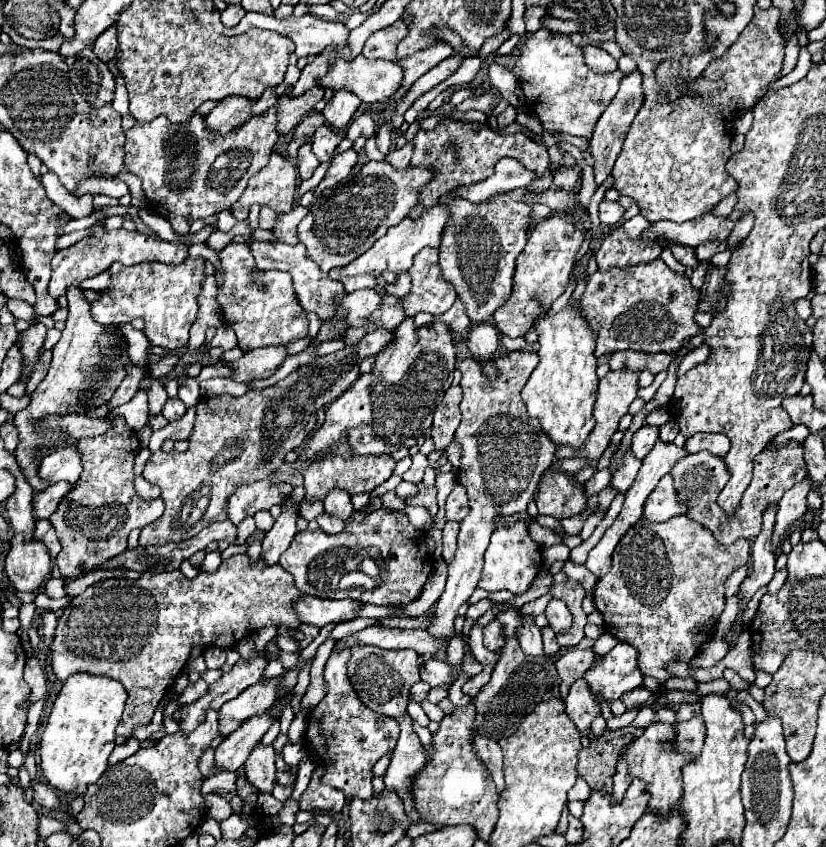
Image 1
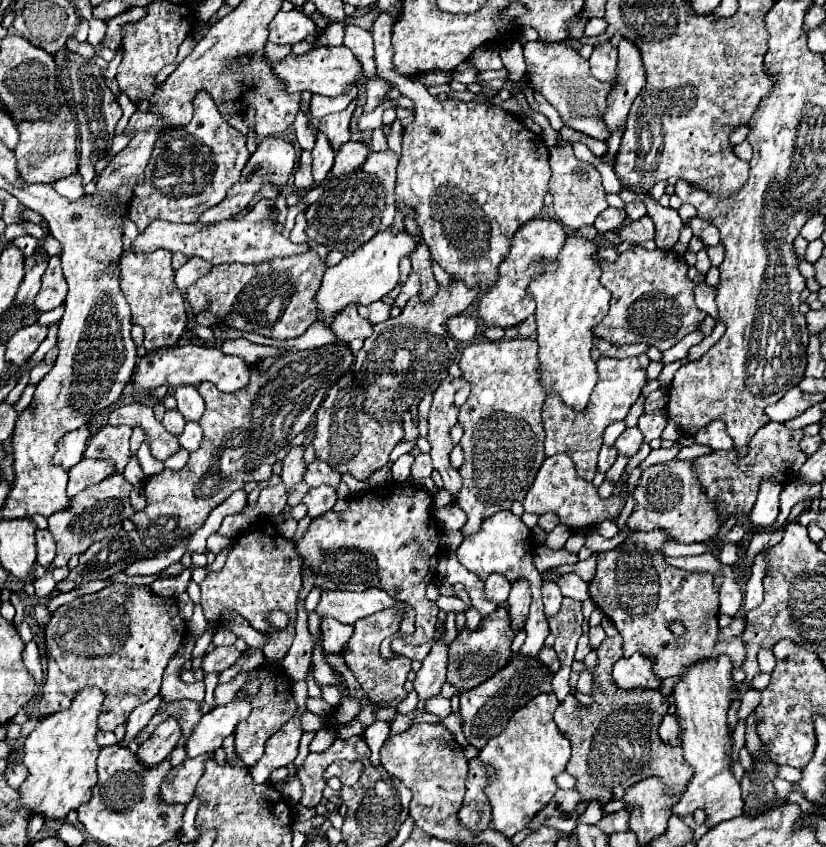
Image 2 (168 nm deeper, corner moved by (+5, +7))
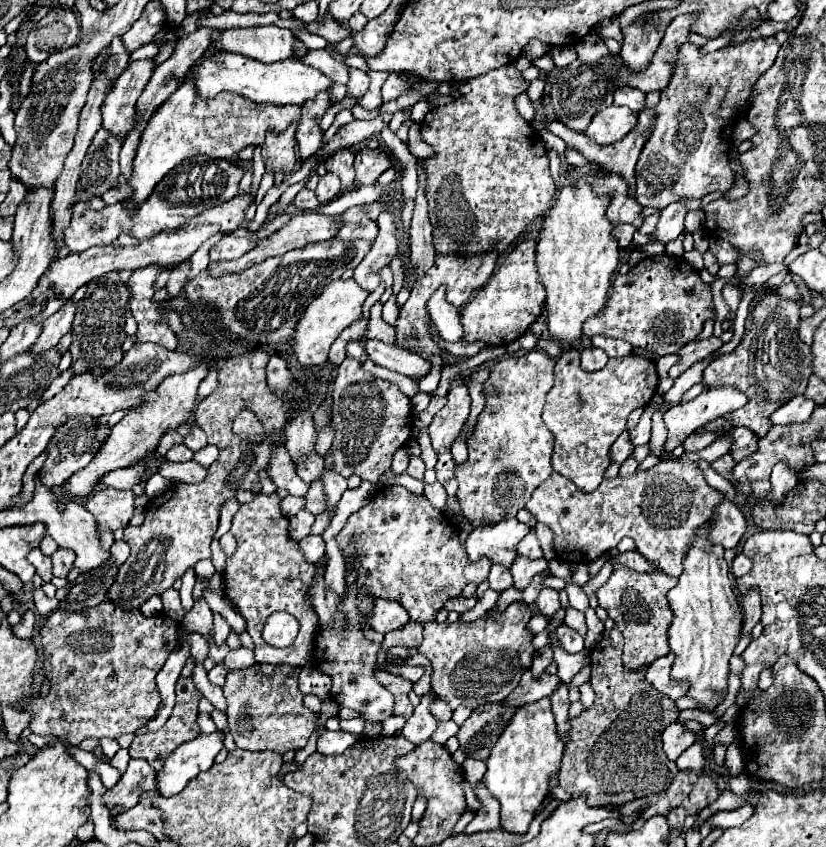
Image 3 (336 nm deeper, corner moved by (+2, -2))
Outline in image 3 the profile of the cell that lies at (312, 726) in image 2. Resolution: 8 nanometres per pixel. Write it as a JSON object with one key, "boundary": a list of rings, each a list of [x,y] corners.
{"boundary":[[[252,664],[248,668],[228,672],[222,690],[228,702],[226,716],[230,734],[238,748],[256,752],[274,750],[284,754],[288,750],[300,750],[306,746],[320,714],[302,704],[302,692],[298,688],[300,670],[300,666],[286,664]]]}

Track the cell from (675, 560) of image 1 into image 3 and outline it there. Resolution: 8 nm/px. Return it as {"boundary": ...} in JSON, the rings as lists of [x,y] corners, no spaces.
{"boundary":[[[618,564],[610,580],[596,592],[598,604],[608,612],[608,616],[614,620],[616,628],[624,636],[622,662],[626,668],[636,670],[640,666],[652,664],[656,658],[670,652],[670,646],[666,642],[666,630],[672,622],[672,610],[668,608],[666,594],[674,588],[674,582],[678,582],[678,578],[666,576],[660,570],[636,572],[628,566]]]}

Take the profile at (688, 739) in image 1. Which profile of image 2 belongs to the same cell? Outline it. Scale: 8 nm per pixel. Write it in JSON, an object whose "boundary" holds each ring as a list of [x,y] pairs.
{"boundary":[[[665,715],[659,727],[659,737],[665,743],[673,743],[679,745],[679,737],[681,737],[681,729],[679,729],[679,715]]]}

